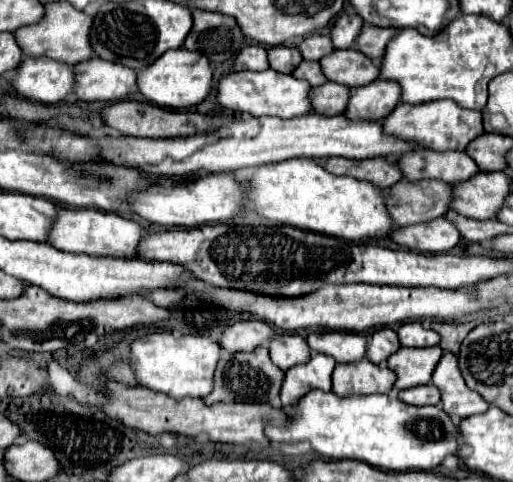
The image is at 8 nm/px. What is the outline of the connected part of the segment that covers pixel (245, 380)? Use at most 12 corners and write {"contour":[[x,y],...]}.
{"contour":[[269,348],[221,354],[205,404],[281,406]]}

